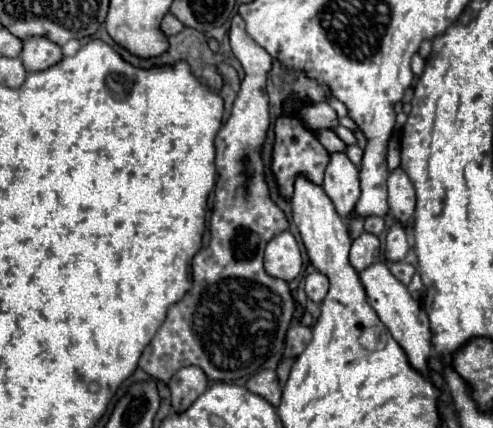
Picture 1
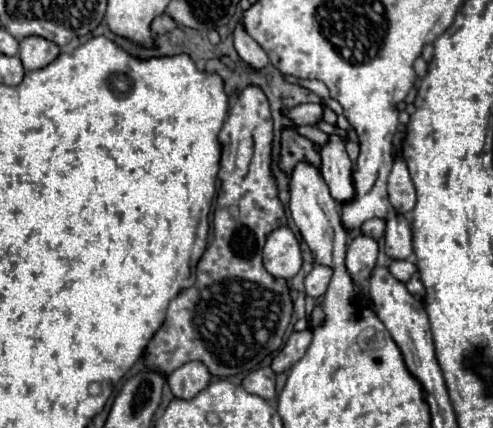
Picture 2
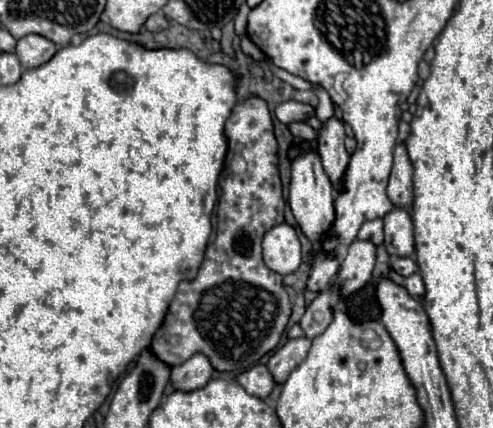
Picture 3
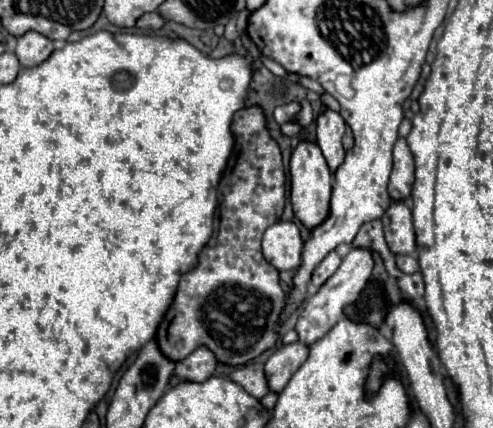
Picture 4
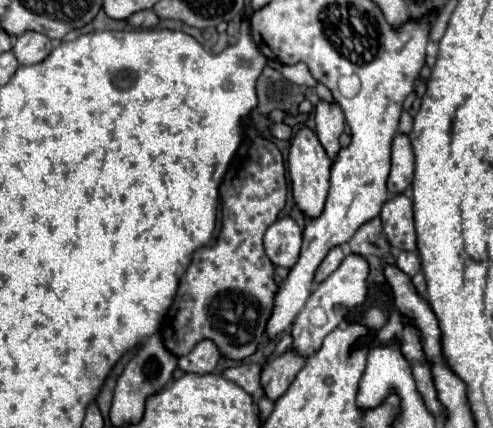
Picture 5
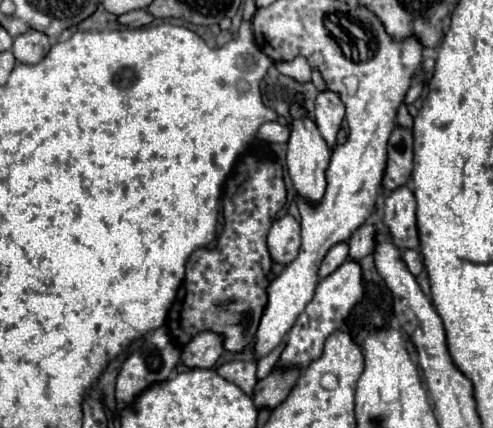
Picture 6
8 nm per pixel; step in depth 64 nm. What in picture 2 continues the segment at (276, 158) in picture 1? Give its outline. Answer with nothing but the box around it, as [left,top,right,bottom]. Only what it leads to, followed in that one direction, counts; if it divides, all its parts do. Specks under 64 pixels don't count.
[280,128,320,174]

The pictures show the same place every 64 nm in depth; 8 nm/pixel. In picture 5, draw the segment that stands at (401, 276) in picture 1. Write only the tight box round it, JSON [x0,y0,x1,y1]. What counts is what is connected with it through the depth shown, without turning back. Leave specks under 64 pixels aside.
[396,252,420,276]

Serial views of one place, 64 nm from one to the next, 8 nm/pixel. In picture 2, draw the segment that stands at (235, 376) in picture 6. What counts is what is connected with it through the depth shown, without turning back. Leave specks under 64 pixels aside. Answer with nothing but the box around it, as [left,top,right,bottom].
[242,368,276,400]

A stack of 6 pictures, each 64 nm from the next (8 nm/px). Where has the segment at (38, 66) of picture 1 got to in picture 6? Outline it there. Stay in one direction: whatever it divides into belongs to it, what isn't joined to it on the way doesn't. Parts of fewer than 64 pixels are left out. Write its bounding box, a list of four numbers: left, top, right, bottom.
[12,30,50,64]

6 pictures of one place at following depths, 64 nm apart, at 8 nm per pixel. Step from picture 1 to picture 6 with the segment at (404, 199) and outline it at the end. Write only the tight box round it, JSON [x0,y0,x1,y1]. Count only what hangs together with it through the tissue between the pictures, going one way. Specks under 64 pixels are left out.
[382,126,412,192]

